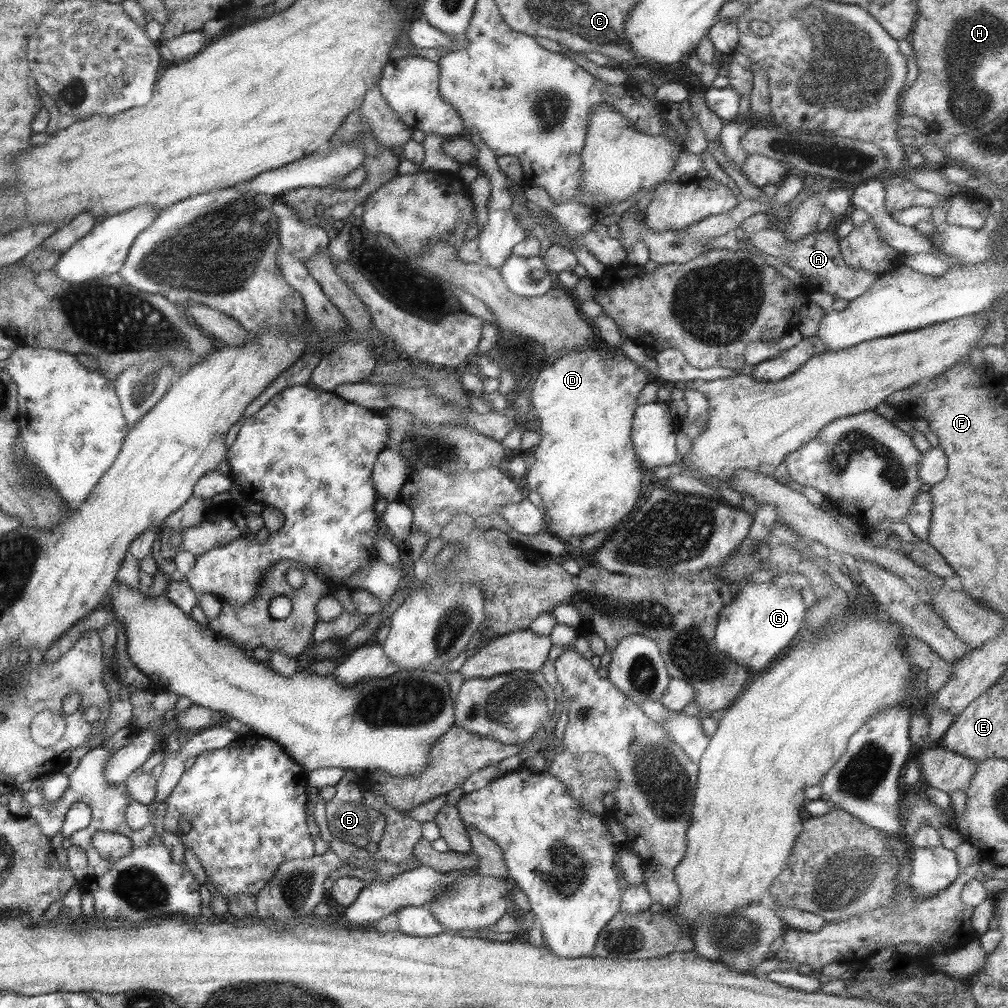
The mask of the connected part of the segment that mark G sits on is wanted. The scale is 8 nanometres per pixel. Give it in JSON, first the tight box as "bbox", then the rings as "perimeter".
{"bbox":[714,582,806,672],"perimeter":[[[745,582],[733,595],[731,603],[718,612],[717,625],[714,631],[714,647],[727,658],[746,668],[748,672],[761,672],[783,652],[783,648],[791,642],[791,638],[801,632],[806,606],[803,604],[799,588],[786,587],[780,589],[774,582],[753,584]]]}

